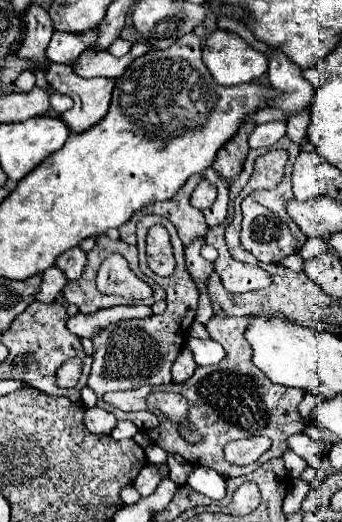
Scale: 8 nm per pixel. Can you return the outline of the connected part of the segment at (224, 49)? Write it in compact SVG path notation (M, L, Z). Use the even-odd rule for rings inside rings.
M217 29L203 47L203 63L219 85L253 83L267 73L267 57L247 45L237 33Z

